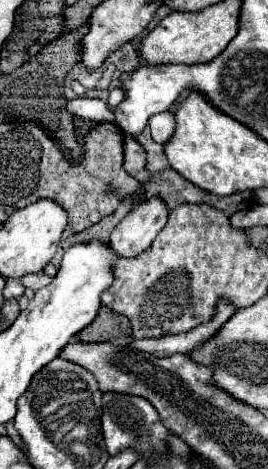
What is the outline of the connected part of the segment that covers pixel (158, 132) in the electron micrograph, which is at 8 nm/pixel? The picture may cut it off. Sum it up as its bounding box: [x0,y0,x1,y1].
[149,111,175,143]

